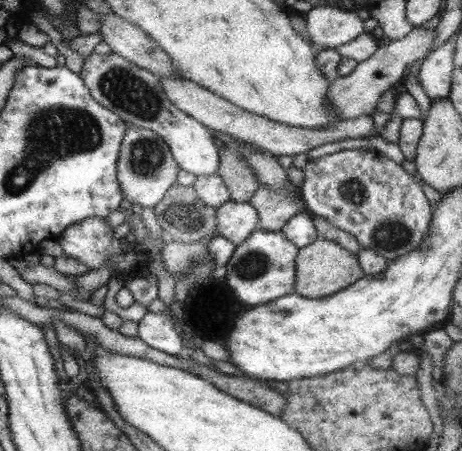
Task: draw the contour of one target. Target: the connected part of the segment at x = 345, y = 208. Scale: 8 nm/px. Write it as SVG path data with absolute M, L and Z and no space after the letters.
M366 147L343 149L316 159L308 158L303 169L304 179L297 188L298 198L307 212L328 220L336 229L350 233L359 246L372 250L386 261L394 261L419 247L430 231L432 210L424 200L422 188L412 182L408 172L381 152Z

